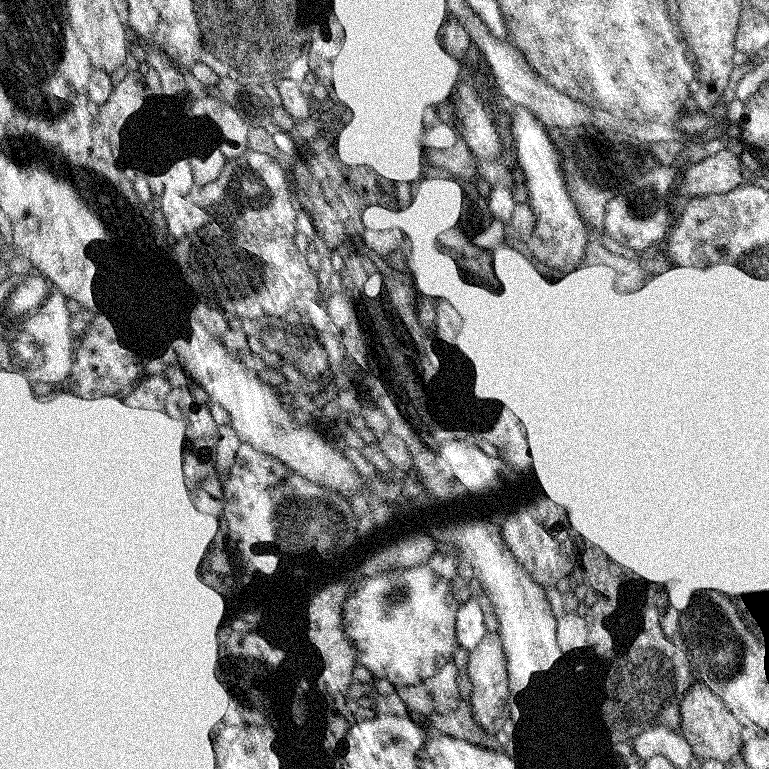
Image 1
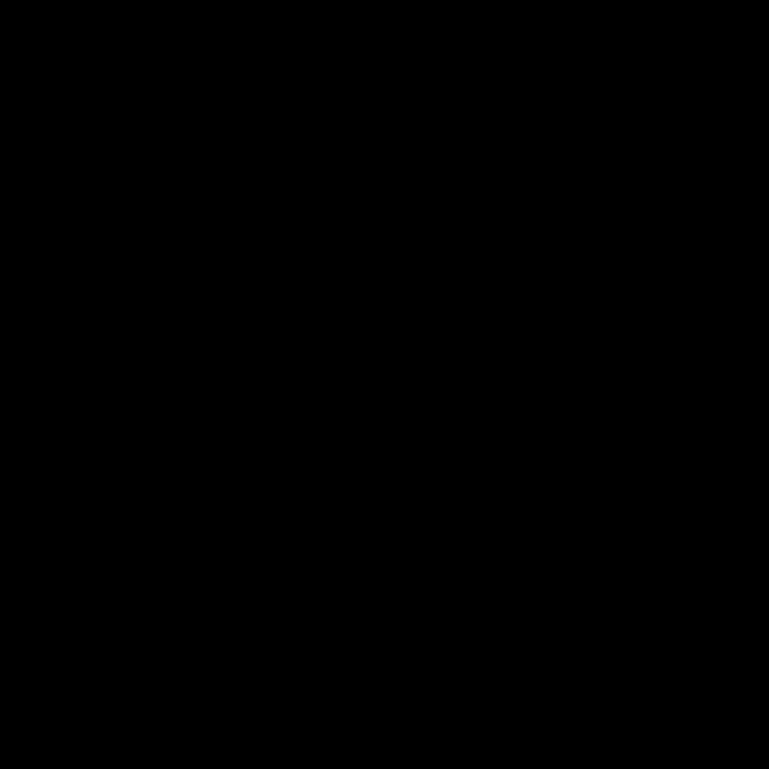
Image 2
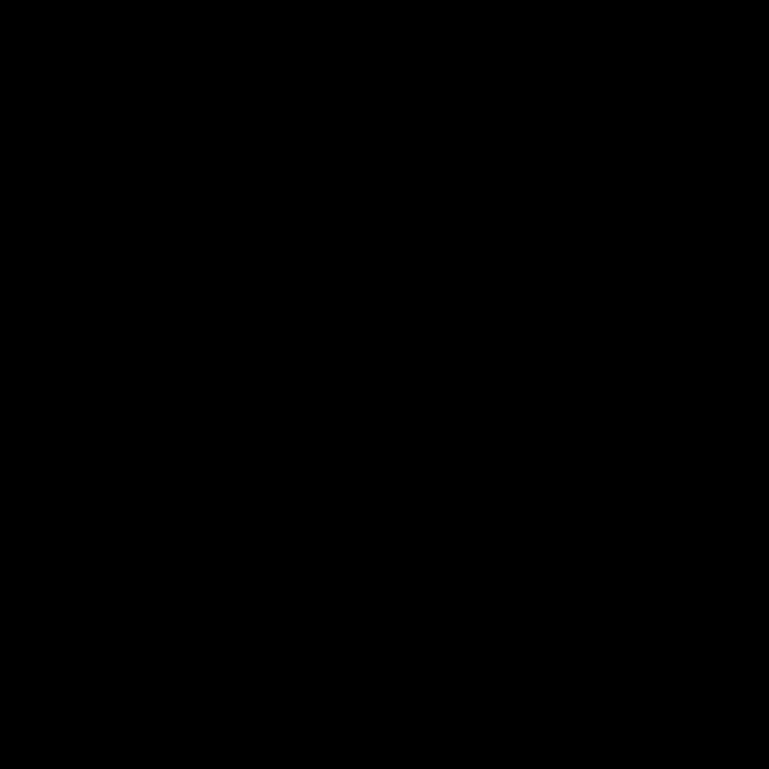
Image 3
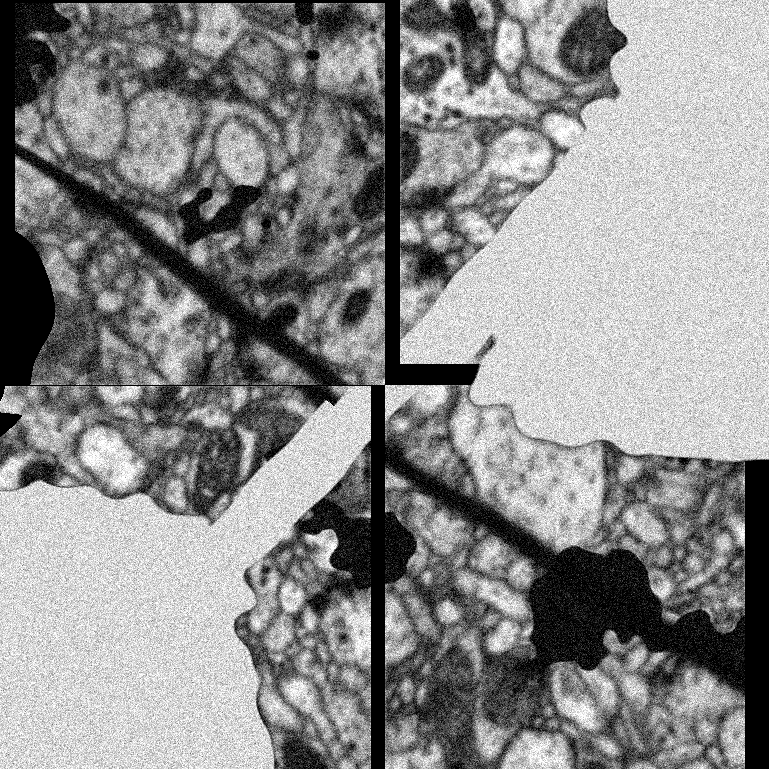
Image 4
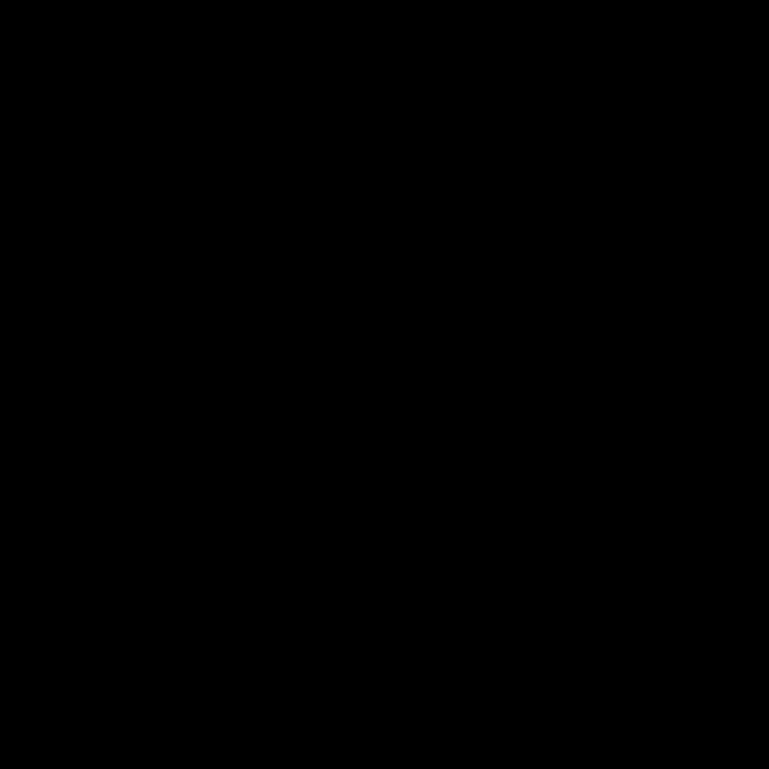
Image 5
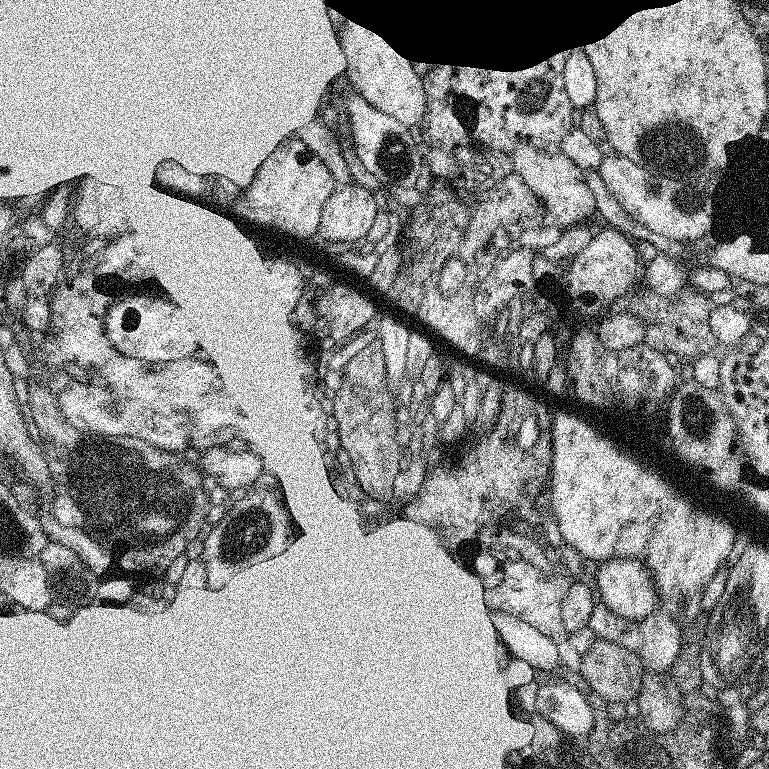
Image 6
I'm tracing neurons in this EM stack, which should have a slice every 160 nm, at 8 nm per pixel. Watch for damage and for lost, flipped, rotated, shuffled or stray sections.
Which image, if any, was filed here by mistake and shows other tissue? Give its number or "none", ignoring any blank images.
none

